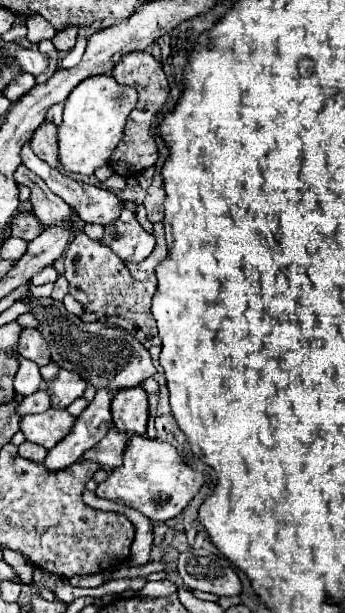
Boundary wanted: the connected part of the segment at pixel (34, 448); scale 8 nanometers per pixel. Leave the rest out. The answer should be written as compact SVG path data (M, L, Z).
M32 442L20 444L20 446L18 446L18 452L20 452L22 458L32 460L32 462L38 462L38 464L42 464L44 458L46 458L46 454L48 454L44 448L40 448L38 444L32 444Z

